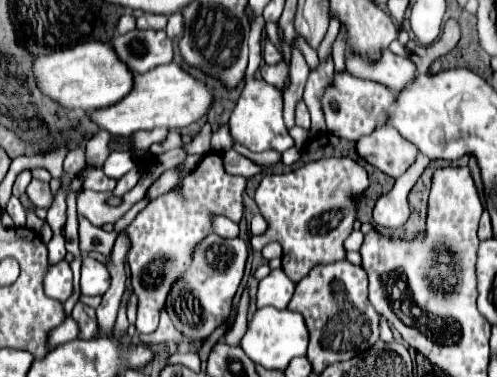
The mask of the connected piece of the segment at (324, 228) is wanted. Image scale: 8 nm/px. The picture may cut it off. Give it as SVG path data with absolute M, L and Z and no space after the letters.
M344 157L344 159L318 159L312 163L306 163L304 167L290 171L290 173L282 173L282 175L266 175L254 195L254 201L260 209L260 215L266 219L268 229L262 235L254 235L252 237L252 247L258 251L258 247L264 247L266 243L280 243L282 245L282 269L284 273L298 283L302 277L306 277L306 273L314 267L314 263L322 263L322 261L342 261L346 255L344 249L344 239L350 235L352 231L352 223L354 223L354 195L360 195L362 191L366 191L368 187L368 175L366 171L352 159Z

